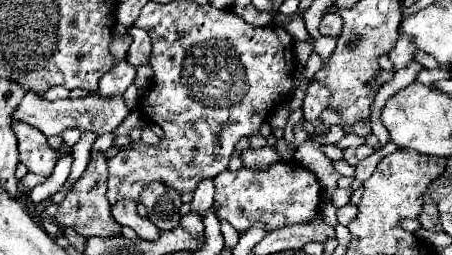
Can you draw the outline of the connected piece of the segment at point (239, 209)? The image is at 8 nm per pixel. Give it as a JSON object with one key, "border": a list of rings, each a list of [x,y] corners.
{"border":[[[288,160],[288,162],[276,162],[266,170],[250,170],[242,168],[238,172],[220,172],[214,178],[214,212],[218,220],[226,220],[234,224],[238,232],[248,230],[256,220],[262,220],[270,230],[276,230],[280,226],[288,224],[302,224],[310,222],[320,206],[320,184],[316,182],[316,176],[310,168]]]}

